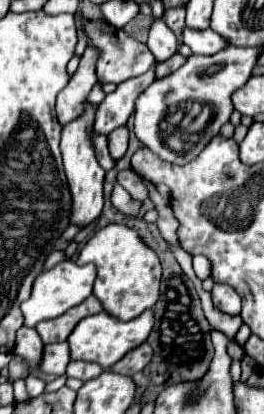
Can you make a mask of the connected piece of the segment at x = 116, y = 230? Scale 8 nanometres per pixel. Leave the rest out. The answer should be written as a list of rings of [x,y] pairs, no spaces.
[[[109,224],[99,228],[93,238],[79,252],[77,264],[93,262],[97,266],[97,280],[93,294],[101,300],[103,310],[119,320],[133,320],[147,308],[153,308],[159,298],[161,282],[161,262],[159,256],[131,230],[123,224]]]

